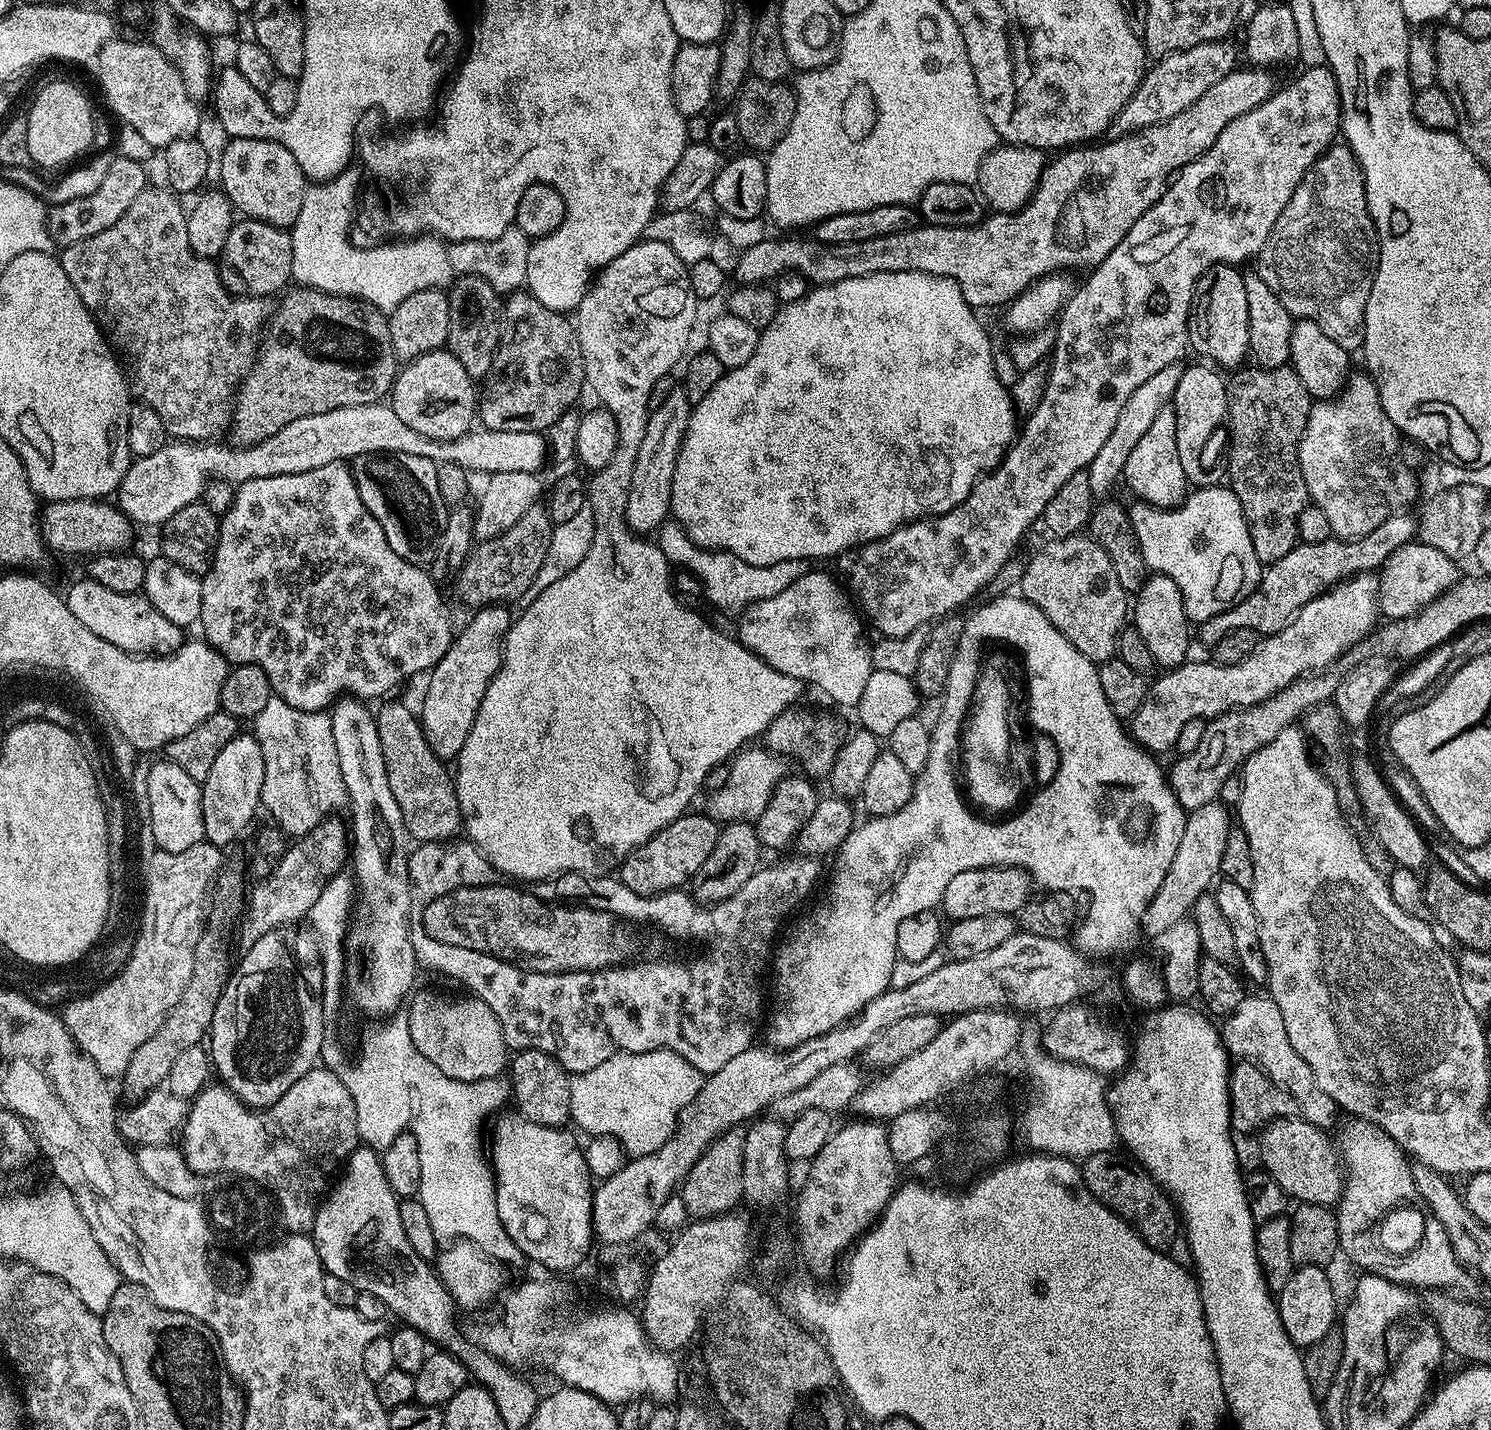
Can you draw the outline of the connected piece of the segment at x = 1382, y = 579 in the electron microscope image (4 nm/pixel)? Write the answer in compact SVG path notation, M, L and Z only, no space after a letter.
M1419 542L1398 546L1378 572L1379 611L1383 615L1385 612L1388 620L1404 620L1405 617L1414 615L1456 583L1458 579L1456 568L1457 561L1446 558L1446 554L1442 554L1442 550L1434 550L1434 546L1426 546Z

